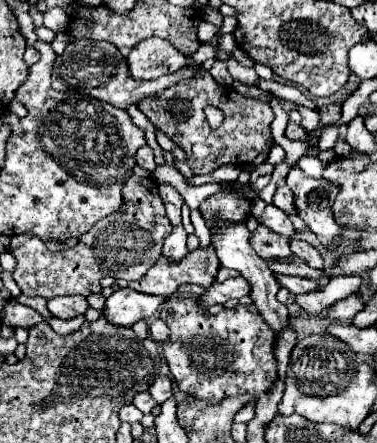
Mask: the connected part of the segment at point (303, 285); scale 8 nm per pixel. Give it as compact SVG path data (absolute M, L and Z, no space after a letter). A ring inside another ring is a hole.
M277 276L277 282L287 288L293 294L307 294L307 292L315 292L319 286L319 282L309 280L309 278L291 278L291 276Z

